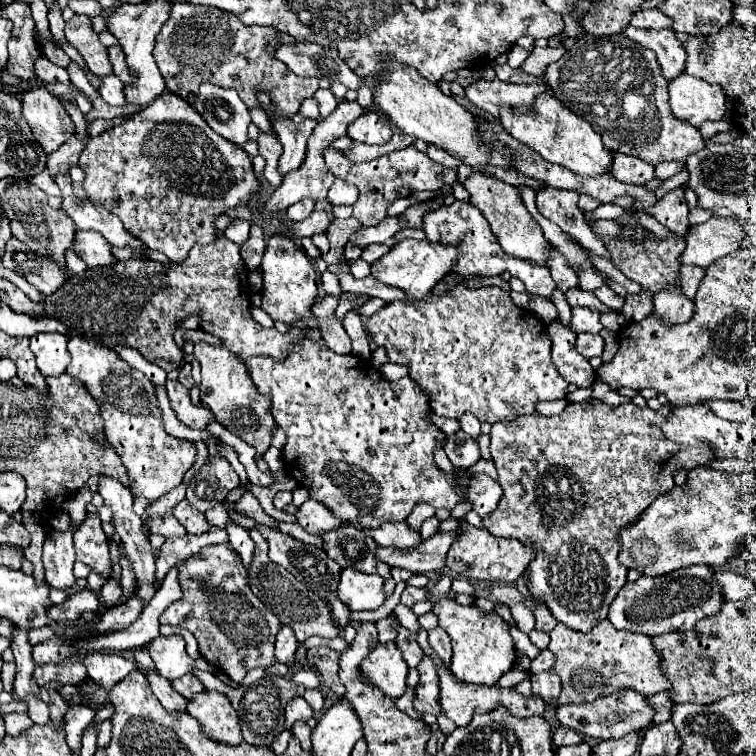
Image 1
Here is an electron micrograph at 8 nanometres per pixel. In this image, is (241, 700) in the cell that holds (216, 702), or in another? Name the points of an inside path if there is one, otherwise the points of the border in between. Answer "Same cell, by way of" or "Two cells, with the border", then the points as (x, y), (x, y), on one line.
Two cells, with the border (205, 690), (218, 690), (219, 692), (224, 692), (230, 698), (230, 701), (232, 702), (232, 707), (237, 711), (239, 717), (243, 740)

